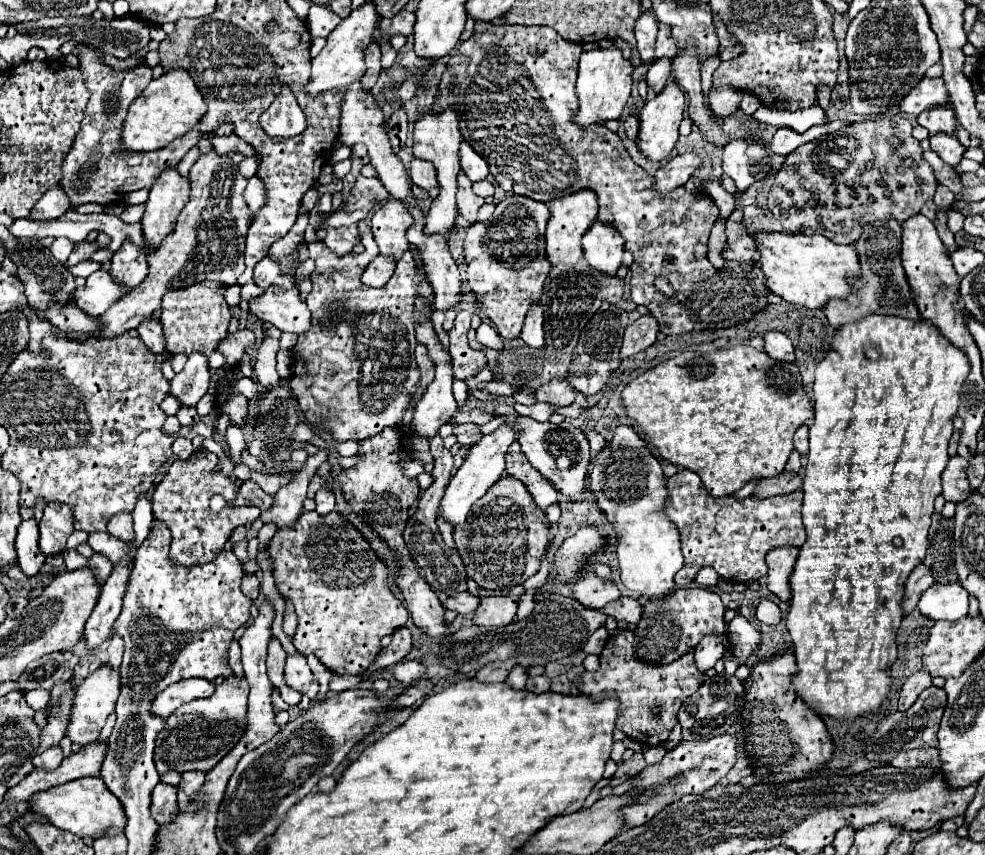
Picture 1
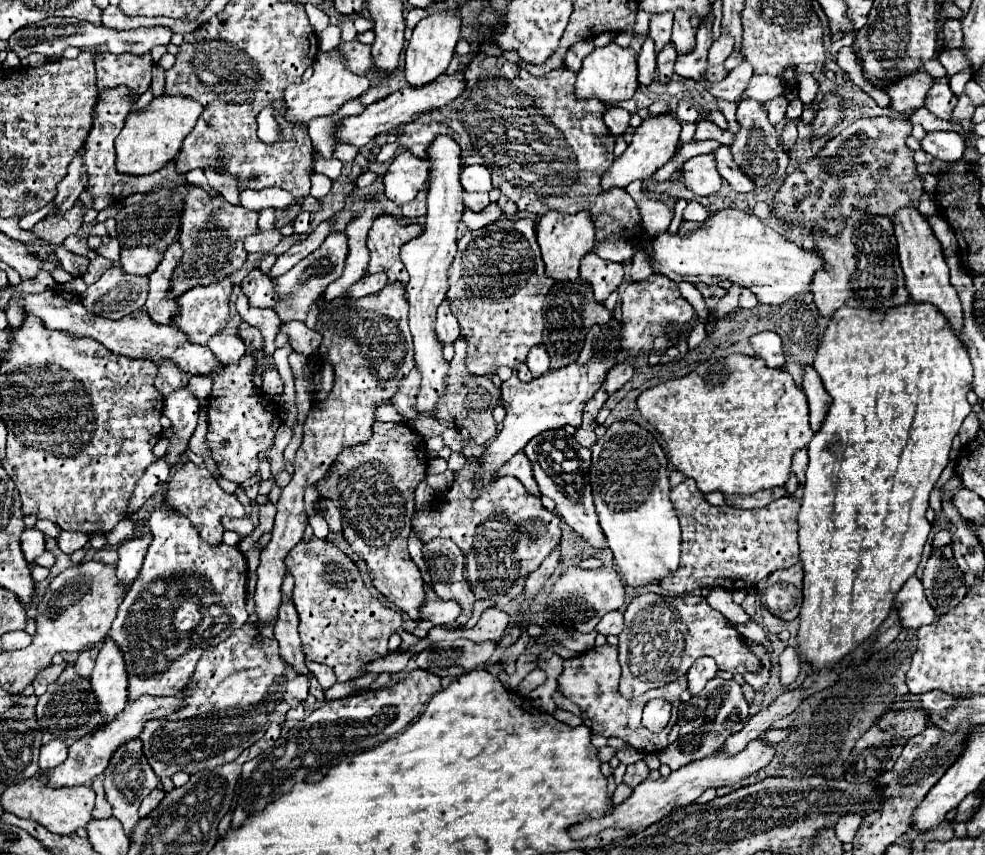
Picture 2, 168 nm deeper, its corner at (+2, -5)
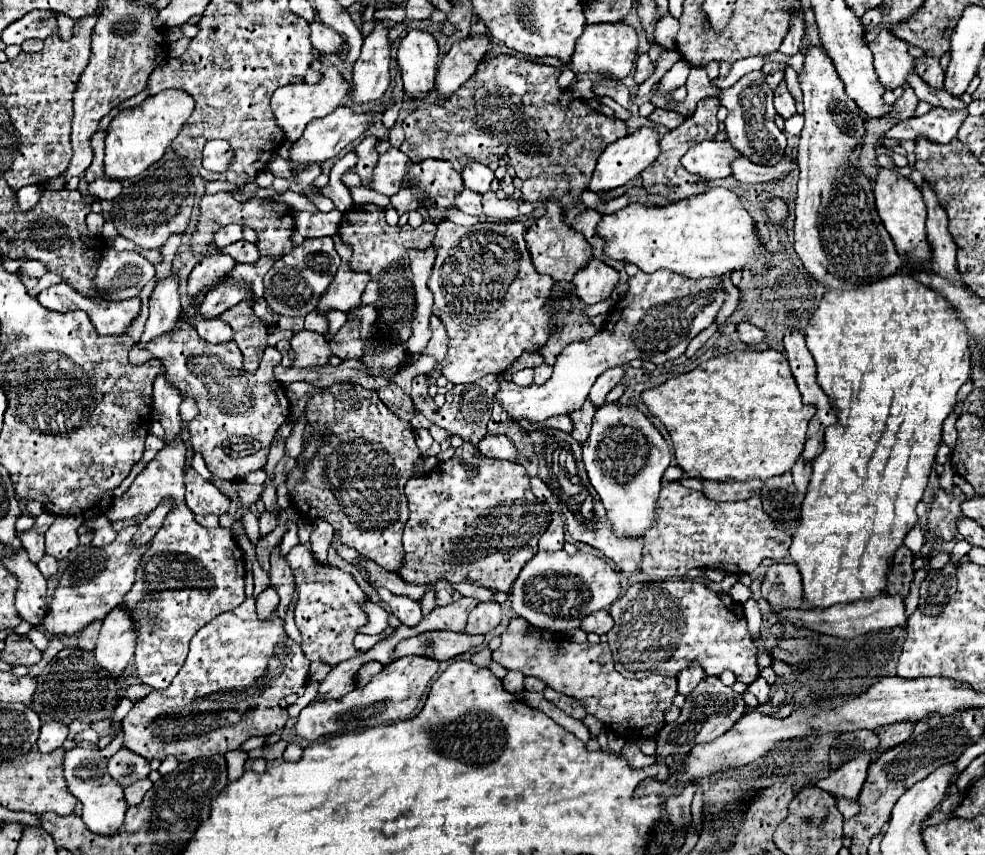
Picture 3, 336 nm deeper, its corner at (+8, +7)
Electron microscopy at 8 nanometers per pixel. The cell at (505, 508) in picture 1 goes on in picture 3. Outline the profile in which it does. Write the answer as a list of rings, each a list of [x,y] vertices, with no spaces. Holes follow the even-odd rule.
[[[464,441],[456,449],[452,459],[442,461],[428,475],[412,477],[406,483],[406,497],[410,519],[404,525],[402,535],[406,557],[400,569],[400,577],[416,585],[428,585],[436,579],[448,579],[450,583],[468,581],[480,587],[488,587],[490,591],[508,593],[522,567],[536,555],[538,539],[552,521],[550,507],[538,501],[530,491],[530,477],[522,465],[488,459],[468,441]],[[462,461],[478,465],[478,477],[468,479]]]

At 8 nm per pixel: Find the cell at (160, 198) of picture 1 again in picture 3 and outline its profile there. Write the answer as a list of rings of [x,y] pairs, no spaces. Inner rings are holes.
[[[176,273],[156,281],[148,307],[150,307],[150,317],[146,321],[144,335],[138,341],[140,347],[144,347],[144,343],[148,343],[148,339],[162,335],[162,331],[170,331],[182,313]]]

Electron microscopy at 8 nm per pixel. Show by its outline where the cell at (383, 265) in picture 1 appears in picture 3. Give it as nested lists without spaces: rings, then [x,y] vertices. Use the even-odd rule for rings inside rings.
[[[338,234],[333,237],[334,247],[341,258],[341,265],[338,267],[336,277],[332,279],[328,291],[322,295],[318,303],[318,313],[326,313],[330,309],[350,311],[360,303],[360,295],[370,279],[368,273],[356,273],[348,267],[348,261],[352,256],[351,247],[344,243]]]

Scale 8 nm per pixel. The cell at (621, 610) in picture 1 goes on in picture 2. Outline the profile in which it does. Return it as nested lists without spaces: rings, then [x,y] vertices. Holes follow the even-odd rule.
[[[610,611],[604,615],[604,619],[596,625],[596,633],[602,635],[620,635],[624,629],[624,619],[620,611]]]

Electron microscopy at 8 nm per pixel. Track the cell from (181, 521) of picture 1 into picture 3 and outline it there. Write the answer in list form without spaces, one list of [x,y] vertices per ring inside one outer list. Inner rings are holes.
[[[192,467],[186,469],[184,483],[186,483],[186,505],[190,507],[192,513],[222,515],[228,511],[230,499],[222,495],[210,481],[202,479]]]

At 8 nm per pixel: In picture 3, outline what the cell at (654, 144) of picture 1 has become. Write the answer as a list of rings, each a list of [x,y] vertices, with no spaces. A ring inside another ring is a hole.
[[[640,127],[634,133],[628,133],[626,137],[618,139],[616,143],[610,143],[598,157],[598,163],[596,163],[588,189],[594,193],[602,193],[602,191],[610,191],[610,189],[616,189],[620,185],[628,183],[630,179],[640,175],[646,167],[650,167],[652,161],[656,161],[656,157],[660,155],[658,143],[660,143],[660,135],[658,135],[656,127]]]

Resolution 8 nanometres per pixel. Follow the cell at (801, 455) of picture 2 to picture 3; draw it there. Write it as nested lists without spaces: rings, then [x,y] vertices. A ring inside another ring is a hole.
[[[798,457],[798,461],[794,463],[792,467],[792,475],[794,475],[794,485],[800,493],[806,491],[806,485],[808,485],[808,479],[812,475],[812,469],[810,469],[810,463],[804,463],[804,457]]]

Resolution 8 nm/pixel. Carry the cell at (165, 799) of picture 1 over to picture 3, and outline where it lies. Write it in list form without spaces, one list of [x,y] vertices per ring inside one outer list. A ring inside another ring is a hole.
[[[140,779],[140,781],[132,783],[128,789],[124,789],[128,805],[136,805],[136,803],[140,803],[142,797],[144,797],[144,793],[146,793],[150,787],[152,787],[152,781],[150,781],[150,779]]]

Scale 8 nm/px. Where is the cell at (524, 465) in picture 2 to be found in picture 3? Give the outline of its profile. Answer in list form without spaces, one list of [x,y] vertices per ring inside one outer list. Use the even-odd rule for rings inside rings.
[[[506,435],[484,437],[480,441],[480,453],[484,457],[492,457],[492,459],[506,459],[506,461],[518,459],[518,449]]]

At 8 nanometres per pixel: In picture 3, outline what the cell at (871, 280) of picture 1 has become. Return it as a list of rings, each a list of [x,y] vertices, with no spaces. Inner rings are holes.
[[[808,47],[804,71],[800,73],[800,87],[804,93],[804,129],[800,133],[800,145],[796,163],[800,169],[798,179],[798,197],[796,197],[796,223],[794,223],[794,249],[804,263],[804,269],[812,275],[812,279],[824,289],[856,289],[862,285],[870,285],[882,281],[886,277],[896,275],[902,269],[902,259],[896,253],[896,247],[884,229],[880,215],[876,211],[872,181],[864,179],[854,169],[852,151],[860,143],[864,133],[860,109],[848,95],[844,93],[844,83],[836,75],[832,61],[824,55],[822,47]]]

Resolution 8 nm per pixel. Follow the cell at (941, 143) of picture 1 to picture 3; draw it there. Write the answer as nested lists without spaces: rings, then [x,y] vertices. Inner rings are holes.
[[[934,107],[922,117],[912,117],[904,123],[898,123],[896,127],[888,131],[888,137],[898,139],[898,141],[926,137],[934,143],[946,145],[956,137],[966,115],[968,111],[946,111],[942,107]]]

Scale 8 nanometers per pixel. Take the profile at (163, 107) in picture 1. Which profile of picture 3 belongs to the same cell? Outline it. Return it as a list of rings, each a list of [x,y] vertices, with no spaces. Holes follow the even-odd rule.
[[[166,89],[146,97],[132,109],[122,109],[106,133],[104,173],[108,179],[130,179],[162,159],[166,147],[176,139],[182,125],[194,111],[194,99],[186,91]]]

